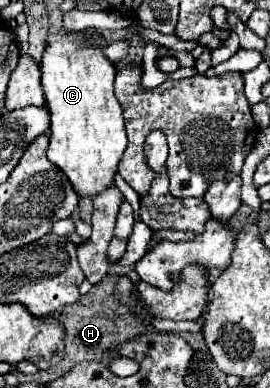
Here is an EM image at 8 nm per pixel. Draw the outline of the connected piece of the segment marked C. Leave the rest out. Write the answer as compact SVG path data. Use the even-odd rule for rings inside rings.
M55 30L47 36L43 58L39 64L41 70L41 86L45 92L47 108L51 112L51 142L47 148L47 158L59 166L67 178L71 180L75 192L79 196L95 196L113 184L113 174L121 160L121 154L127 146L123 108L119 100L115 100L115 64L103 54L107 48L107 40L103 34L95 32L73 32L73 30Z

